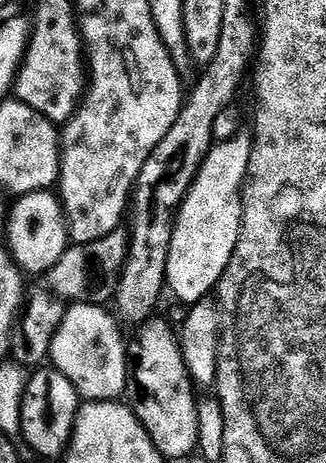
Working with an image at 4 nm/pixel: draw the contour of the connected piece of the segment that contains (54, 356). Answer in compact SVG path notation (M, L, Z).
M92 302L70 305L55 332L48 355L52 369L67 376L78 395L90 402L120 399L129 385L131 363L127 357L127 338L125 342L118 319L112 313L109 315L105 308Z

